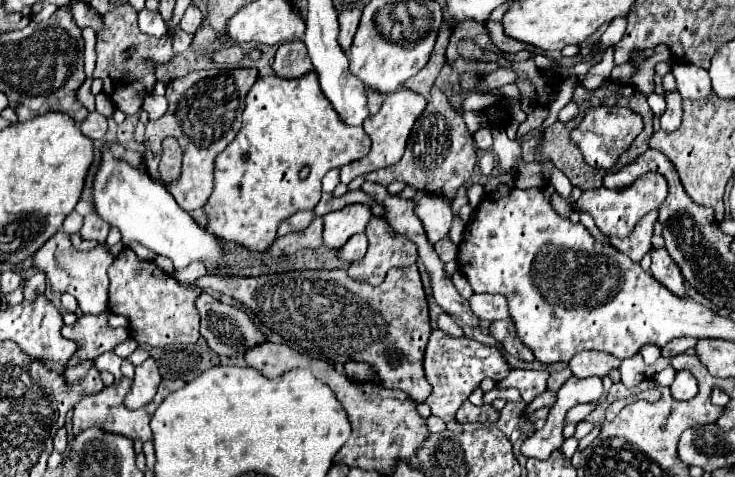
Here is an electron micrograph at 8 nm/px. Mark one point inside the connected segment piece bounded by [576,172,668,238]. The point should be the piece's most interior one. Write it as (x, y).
(616, 212)

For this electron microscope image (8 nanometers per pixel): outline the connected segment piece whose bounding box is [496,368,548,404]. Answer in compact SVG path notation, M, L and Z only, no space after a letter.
M512 370L512 374L496 384L496 388L518 388L522 394L522 400L530 404L538 394L546 390L546 380L548 380L548 370Z

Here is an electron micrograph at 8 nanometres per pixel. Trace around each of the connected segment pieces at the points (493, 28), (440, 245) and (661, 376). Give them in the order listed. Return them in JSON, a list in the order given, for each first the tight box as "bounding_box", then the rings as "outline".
[{"bounding_box":[486,22,562,61],"outline":[[[486,22],[486,28],[488,28],[488,32],[490,32],[492,42],[498,46],[500,52],[518,52],[518,50],[528,50],[532,55],[544,54],[552,57],[555,61],[562,56],[560,51],[542,51],[530,44],[525,46],[526,43],[518,42],[518,40],[514,40],[514,38],[510,38],[510,36],[504,32],[502,22]]]},{"bounding_box":[434,238,458,262],"outline":[[[442,238],[440,242],[434,244],[434,248],[436,248],[438,256],[444,258],[444,262],[452,262],[452,260],[456,260],[456,256],[458,256],[458,246],[456,246],[450,238]]]},{"bounding_box":[654,366,676,386],"outline":[[[672,366],[664,368],[662,372],[658,372],[658,374],[654,376],[654,380],[656,380],[660,386],[670,386],[670,384],[674,382],[674,378],[676,378],[676,370],[674,370]]]}]

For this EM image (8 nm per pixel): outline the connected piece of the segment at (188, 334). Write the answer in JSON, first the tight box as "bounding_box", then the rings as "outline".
{"bounding_box":[108,248,200,346],"outline":[[[124,248],[116,262],[108,268],[110,276],[110,298],[108,310],[122,314],[130,320],[130,336],[138,344],[148,346],[168,346],[168,344],[194,344],[200,338],[200,316],[194,306],[200,288],[182,288],[172,276],[164,274],[152,262],[140,260],[130,248]]]}

